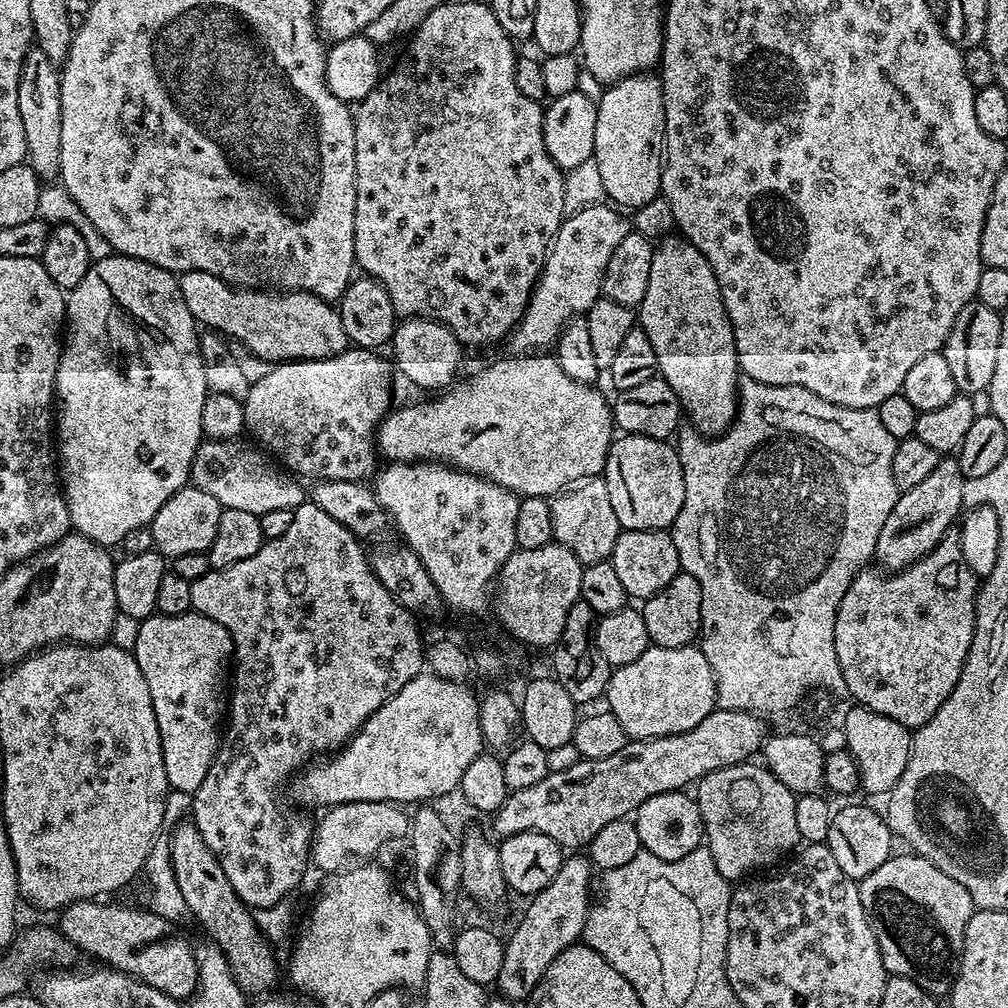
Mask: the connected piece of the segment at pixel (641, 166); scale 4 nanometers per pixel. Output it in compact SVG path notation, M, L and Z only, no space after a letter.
M637 74L607 85L596 105L596 113L598 122L594 126L592 154L602 174L605 197L621 209L638 209L661 195L660 169L664 163L664 85L660 83L659 75Z

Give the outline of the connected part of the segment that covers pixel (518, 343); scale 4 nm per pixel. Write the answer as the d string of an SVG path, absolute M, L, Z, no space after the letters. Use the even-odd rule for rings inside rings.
M608 202L591 204L565 219L558 234L552 237L544 269L532 289L524 316L510 337L513 353L540 354L551 349L561 330L576 316L584 316L588 308L601 299L606 262L610 262L610 254L614 254L628 231L629 217Z

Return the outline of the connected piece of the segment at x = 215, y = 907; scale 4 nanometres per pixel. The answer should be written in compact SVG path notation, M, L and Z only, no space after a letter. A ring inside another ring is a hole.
M181 822L170 832L170 856L174 862L174 882L178 882L178 890L182 890L182 898L186 901L189 917L194 918L204 927L209 941L217 944L224 952L232 976L236 984L245 994L252 998L260 998L271 993L276 979L282 976L282 968L276 965L276 956L272 953L273 945L260 933L256 925L255 915L247 904L243 904L234 894L234 886L226 878L226 870L222 870L220 858L202 842L202 834L198 834L196 825Z

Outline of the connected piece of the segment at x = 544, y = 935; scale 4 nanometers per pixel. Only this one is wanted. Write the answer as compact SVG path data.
M582 854L565 855L558 874L541 892L527 901L528 909L516 924L512 937L504 940L502 971L499 972L494 988L505 1000L527 1001L528 995L542 982L542 974L550 968L550 962L562 954L584 935L585 918L590 907L590 880L594 873L591 861Z

